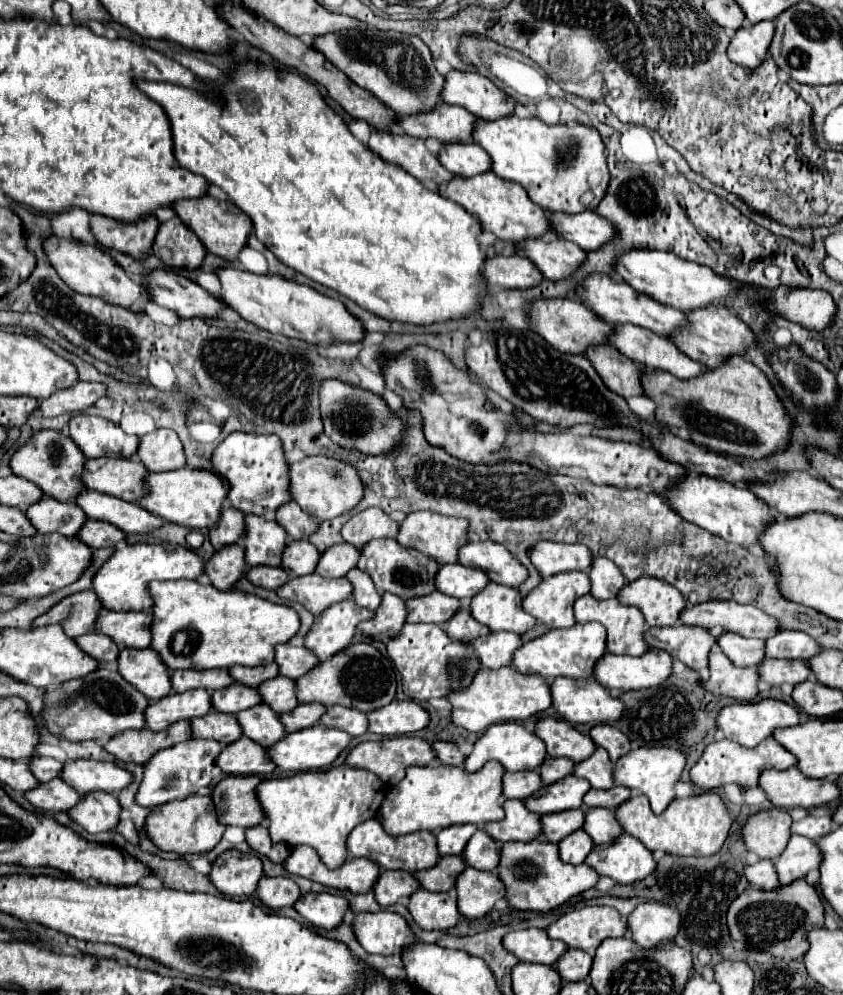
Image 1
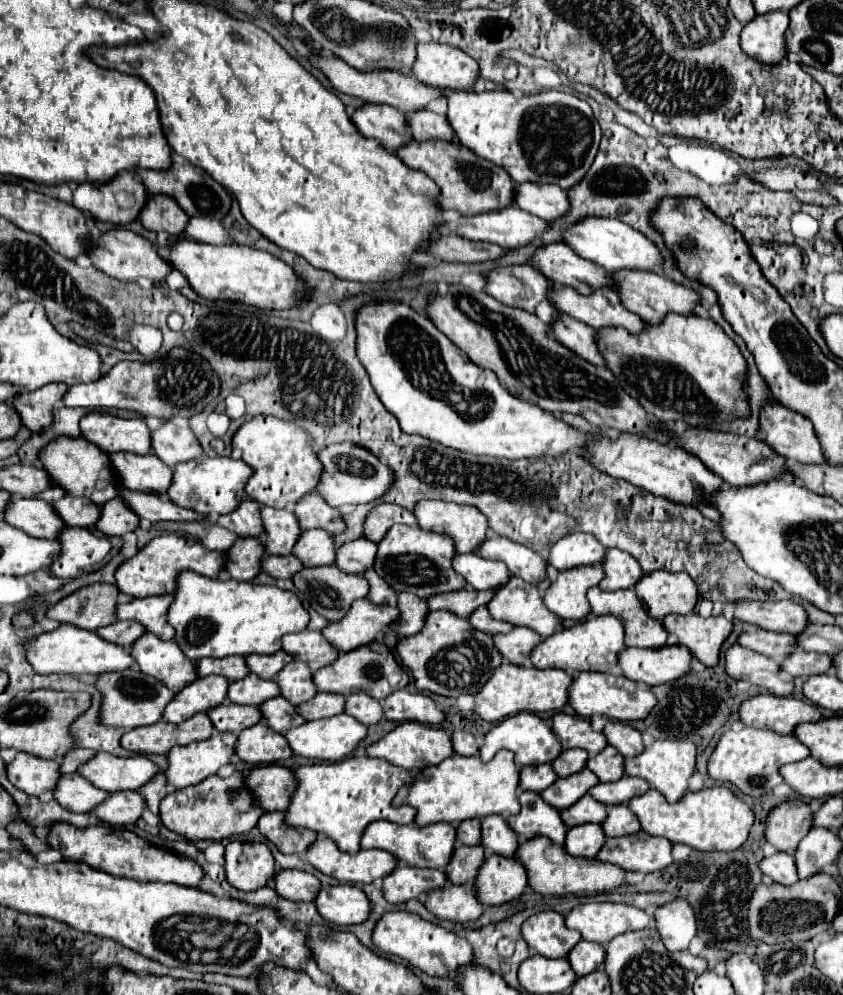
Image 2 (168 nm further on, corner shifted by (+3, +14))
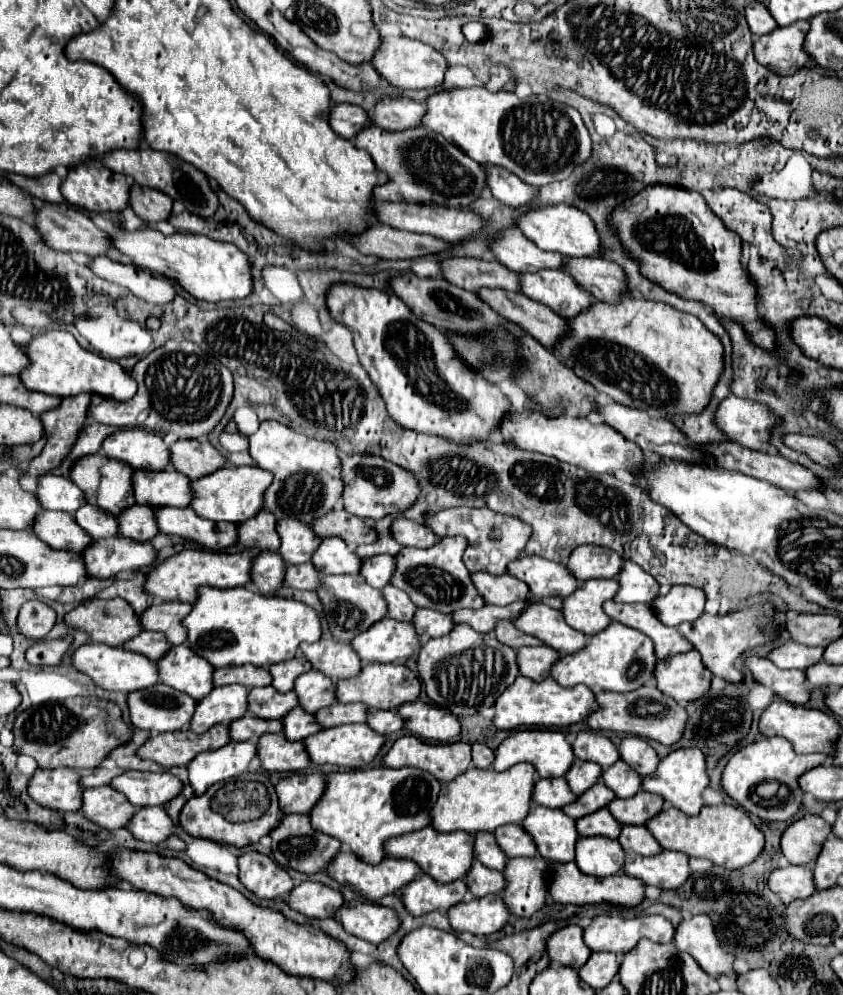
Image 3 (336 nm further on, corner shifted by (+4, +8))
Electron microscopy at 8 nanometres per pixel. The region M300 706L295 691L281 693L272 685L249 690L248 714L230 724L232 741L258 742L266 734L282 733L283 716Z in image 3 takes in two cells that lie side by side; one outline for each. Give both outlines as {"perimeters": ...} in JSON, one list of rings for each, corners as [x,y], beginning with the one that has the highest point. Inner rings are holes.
{"perimeters":[[[[272,685],[249,690],[248,712],[261,719],[283,720],[283,716],[300,706],[295,691],[281,693]]],[[[248,713],[230,724],[230,737],[236,742],[258,742],[263,735],[282,733],[283,728],[282,720],[261,719]]]]}

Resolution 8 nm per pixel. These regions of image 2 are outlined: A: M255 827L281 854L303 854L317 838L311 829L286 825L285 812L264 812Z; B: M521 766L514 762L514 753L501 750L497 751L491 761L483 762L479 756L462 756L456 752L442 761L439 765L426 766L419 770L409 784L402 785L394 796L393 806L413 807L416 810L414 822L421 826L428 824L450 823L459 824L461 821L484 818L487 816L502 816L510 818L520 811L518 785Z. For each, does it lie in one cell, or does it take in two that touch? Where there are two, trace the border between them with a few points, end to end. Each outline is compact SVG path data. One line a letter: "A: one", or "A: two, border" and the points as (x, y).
A: one
B: one

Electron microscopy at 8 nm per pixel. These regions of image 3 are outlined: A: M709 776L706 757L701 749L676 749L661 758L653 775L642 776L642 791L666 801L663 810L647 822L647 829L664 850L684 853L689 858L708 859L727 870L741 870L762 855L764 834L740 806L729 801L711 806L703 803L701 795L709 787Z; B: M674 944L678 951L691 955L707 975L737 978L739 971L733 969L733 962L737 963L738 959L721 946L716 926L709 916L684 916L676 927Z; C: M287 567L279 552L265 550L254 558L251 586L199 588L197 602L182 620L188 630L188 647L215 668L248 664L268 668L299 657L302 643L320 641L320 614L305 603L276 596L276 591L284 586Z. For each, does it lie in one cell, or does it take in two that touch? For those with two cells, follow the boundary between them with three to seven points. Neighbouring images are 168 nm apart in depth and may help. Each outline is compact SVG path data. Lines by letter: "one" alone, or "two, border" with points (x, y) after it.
A: two, border (666, 805), (675, 806), (690, 815), (698, 814), (705, 805)
B: one
C: two, border (250, 586), (258, 589), (263, 594), (275, 596)

